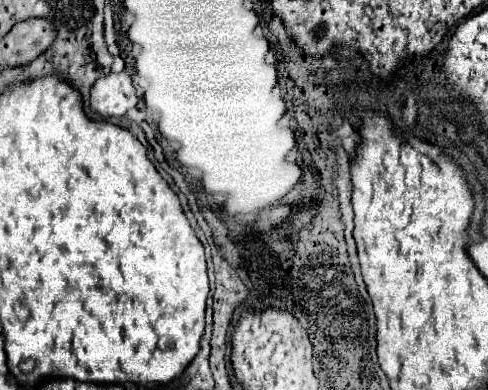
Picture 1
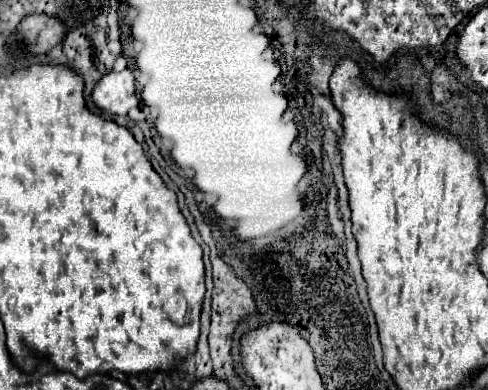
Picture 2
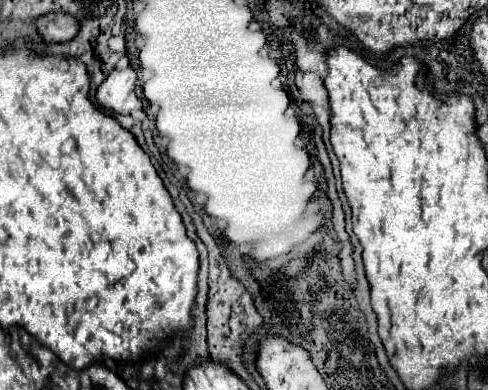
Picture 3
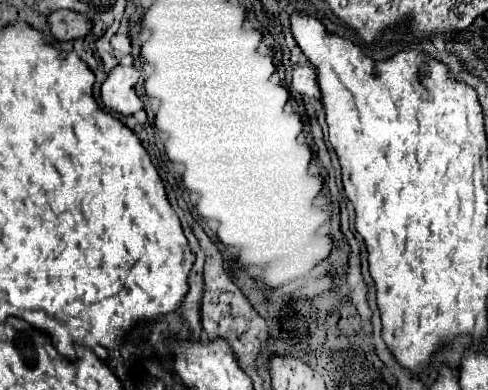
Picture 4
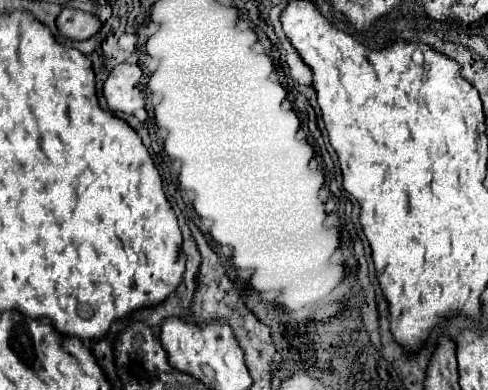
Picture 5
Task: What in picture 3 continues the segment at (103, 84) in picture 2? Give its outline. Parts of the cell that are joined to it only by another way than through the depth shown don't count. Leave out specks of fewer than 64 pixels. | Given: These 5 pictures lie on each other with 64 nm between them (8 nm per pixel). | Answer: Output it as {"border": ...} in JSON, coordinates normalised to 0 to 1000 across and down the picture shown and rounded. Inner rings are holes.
{"border":[[[270,174],[230,179],[221,200],[201,221],[197,256],[201,267],[230,292],[266,292],[279,277],[291,277],[287,251],[275,236],[279,185]]]}

